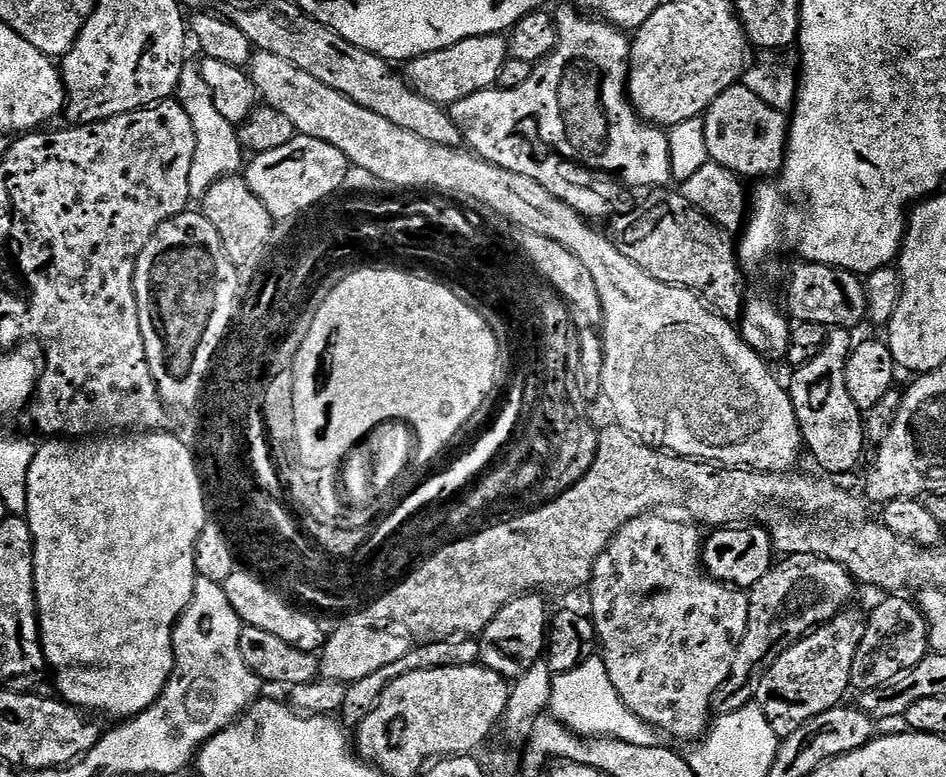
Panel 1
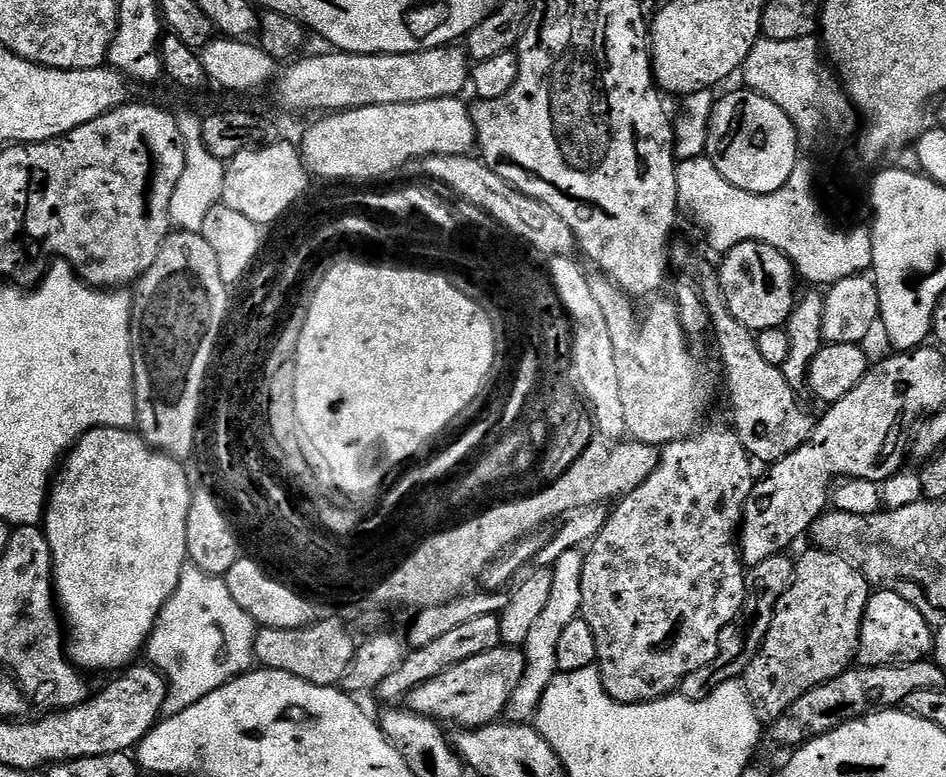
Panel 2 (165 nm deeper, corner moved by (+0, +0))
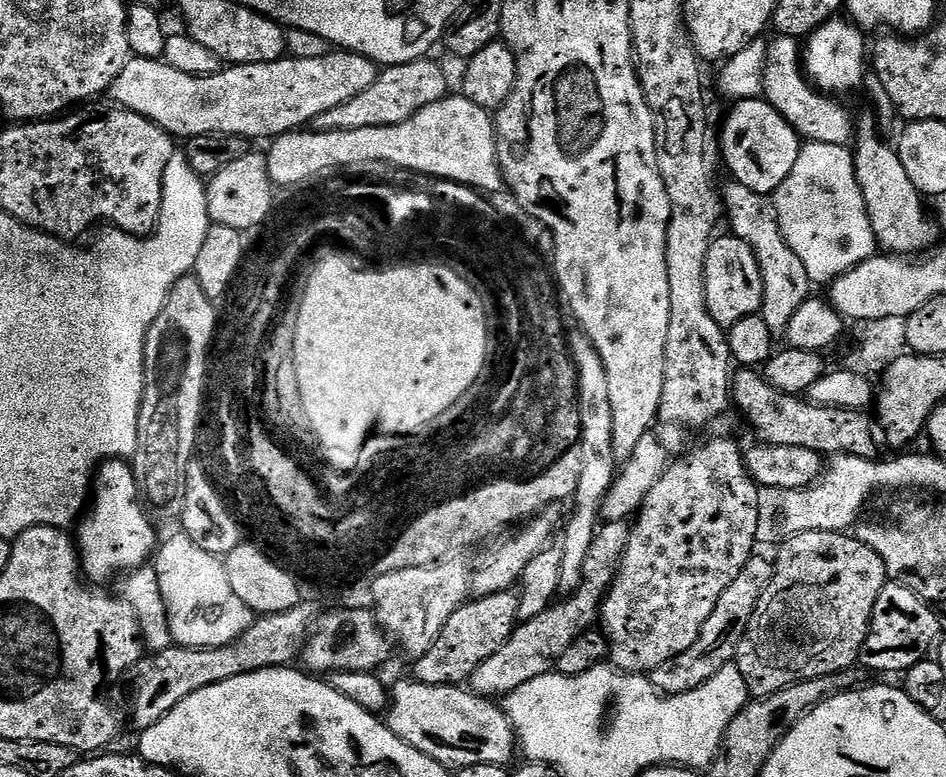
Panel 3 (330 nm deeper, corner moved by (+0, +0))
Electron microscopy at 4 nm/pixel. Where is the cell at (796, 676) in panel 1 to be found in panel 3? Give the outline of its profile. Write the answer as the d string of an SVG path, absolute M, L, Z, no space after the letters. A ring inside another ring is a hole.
M844 532L798 533L797 536L791 536L781 543L778 551L780 553L774 556L772 581L766 586L762 598L758 598L758 606L738 642L738 650L734 661L742 674L742 678L746 678L748 695L752 698L763 698L770 694L778 694L778 690L788 688L798 682L806 682L810 678L822 678L835 672L849 671L859 661L860 651L868 637L868 627L872 621L874 602L878 602L878 594L882 594L884 585L889 583L888 571L882 562L882 558L878 558L878 554L874 554L874 550L870 550L870 546L858 542L855 535L852 534L845 534Z

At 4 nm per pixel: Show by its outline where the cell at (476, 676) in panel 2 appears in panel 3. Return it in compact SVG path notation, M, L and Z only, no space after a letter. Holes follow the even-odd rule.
M609 520L597 527L594 542L590 542L590 551L586 553L586 562L582 562L580 587L564 601L561 599L538 614L538 618L517 623L506 643L474 670L471 691L485 698L503 698L518 690L518 686L526 686L526 682L534 682L534 678L542 678L542 674L555 669L567 647L585 635L591 624L597 623L600 604L616 576L618 561L626 548L628 529L629 525L623 520Z

